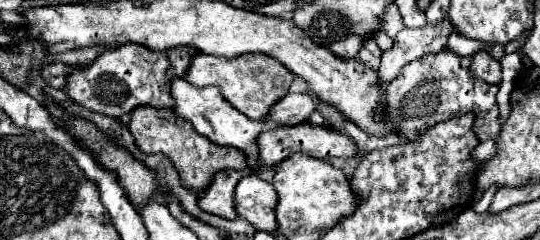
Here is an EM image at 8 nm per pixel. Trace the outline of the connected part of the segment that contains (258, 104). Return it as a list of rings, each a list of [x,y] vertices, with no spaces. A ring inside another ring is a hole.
[[[196,52],[192,56],[184,80],[198,88],[216,86],[222,92],[222,96],[226,96],[226,100],[230,100],[230,104],[238,108],[238,112],[250,116],[252,120],[262,120],[268,108],[288,92],[292,72],[266,54],[242,54],[236,58],[220,58]]]

